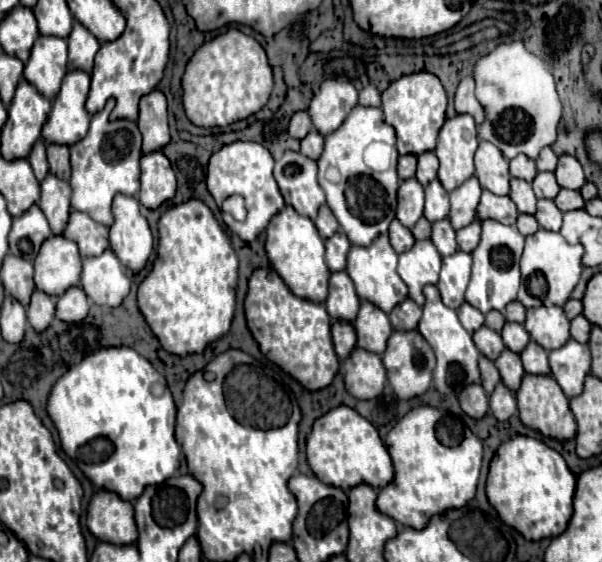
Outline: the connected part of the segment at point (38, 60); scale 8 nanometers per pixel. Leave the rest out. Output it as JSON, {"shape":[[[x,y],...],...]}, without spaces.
{"shape":[[[39,36],[25,62],[23,78],[45,98],[55,100],[61,80],[67,74],[67,40],[57,36]]]}

